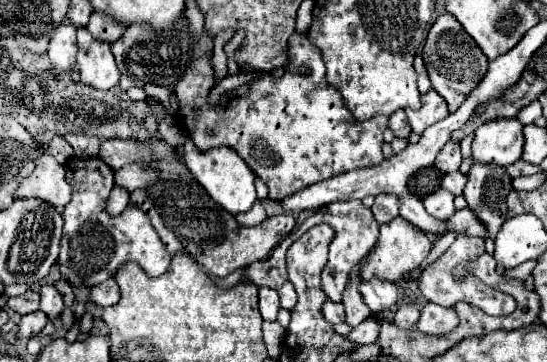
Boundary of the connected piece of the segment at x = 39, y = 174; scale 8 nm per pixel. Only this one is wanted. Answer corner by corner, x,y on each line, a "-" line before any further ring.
44,152
36,158
34,172
18,186
16,198
40,198
62,210
72,196
72,188
64,174
64,166
60,166
50,154

